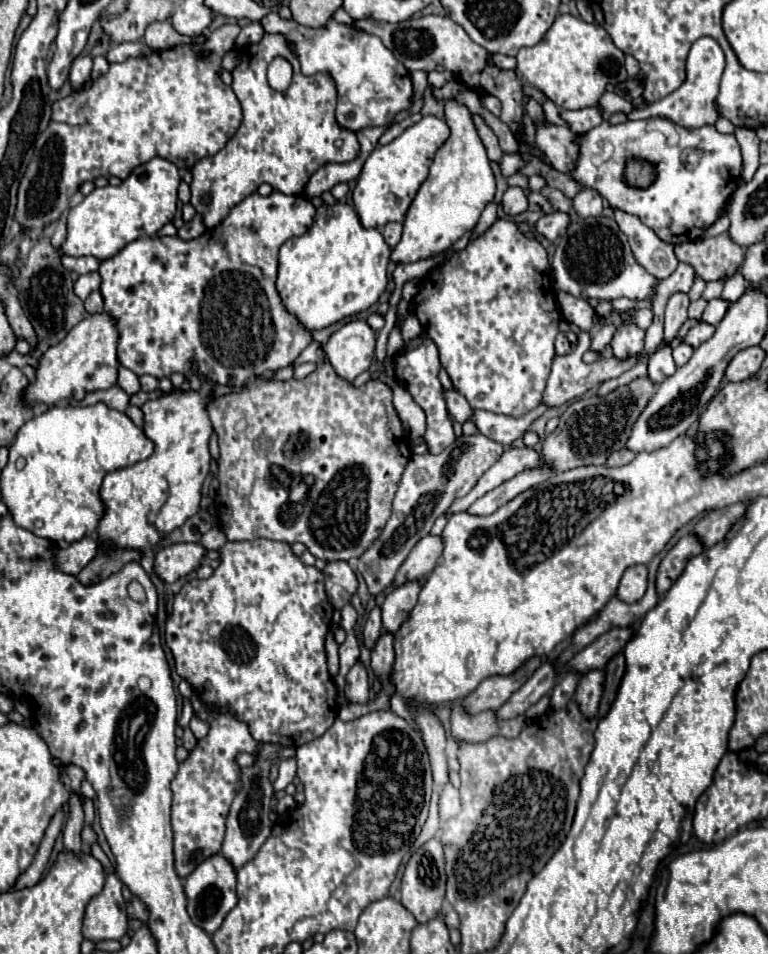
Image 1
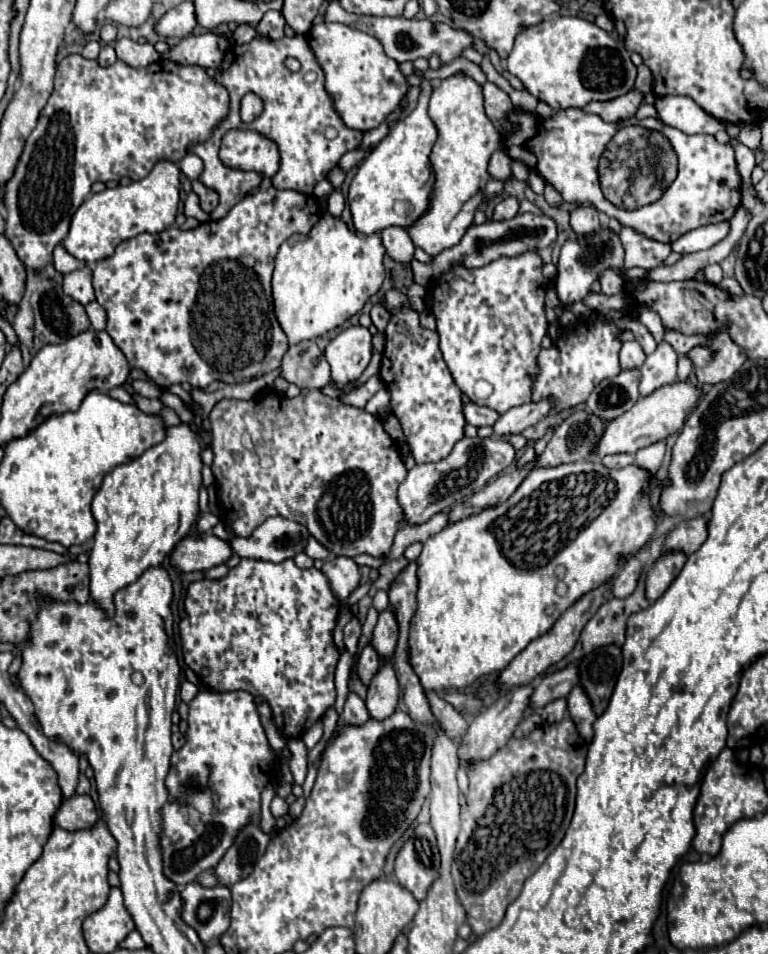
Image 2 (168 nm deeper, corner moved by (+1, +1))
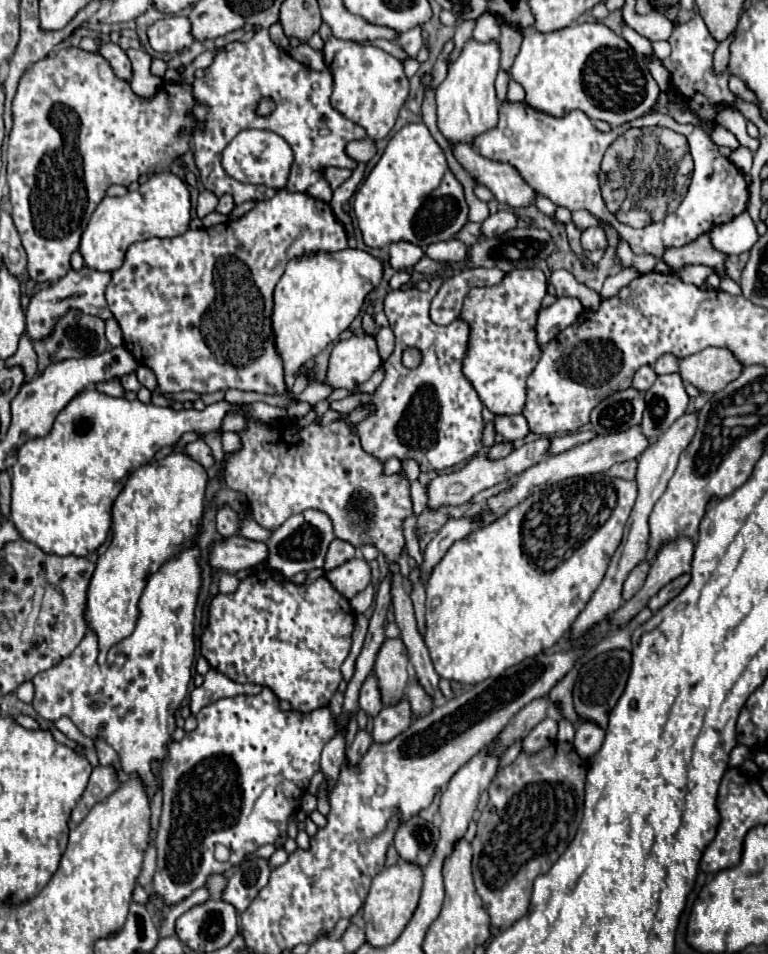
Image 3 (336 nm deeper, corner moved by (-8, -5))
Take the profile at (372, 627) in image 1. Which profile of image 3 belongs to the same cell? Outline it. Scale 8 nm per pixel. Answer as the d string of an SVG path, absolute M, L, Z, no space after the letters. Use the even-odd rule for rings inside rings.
M370 675L362 689L360 689L360 699L358 699L358 707L370 715L370 717L376 717L382 709L382 701L380 701L380 691L378 691L378 681L374 675Z

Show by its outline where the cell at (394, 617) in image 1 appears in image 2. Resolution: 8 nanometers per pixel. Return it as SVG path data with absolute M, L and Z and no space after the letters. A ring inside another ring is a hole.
M389 607L385 611L379 613L379 621L373 629L373 647L377 649L377 653L383 659L389 659L395 651L397 645L397 637L399 637L399 623L397 623L397 615L395 611Z

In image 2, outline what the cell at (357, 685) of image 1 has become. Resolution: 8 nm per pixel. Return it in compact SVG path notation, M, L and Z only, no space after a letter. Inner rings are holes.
M349 691L349 695L347 695L343 719L347 725L363 725L369 719L369 711L365 707L365 701L355 691Z

